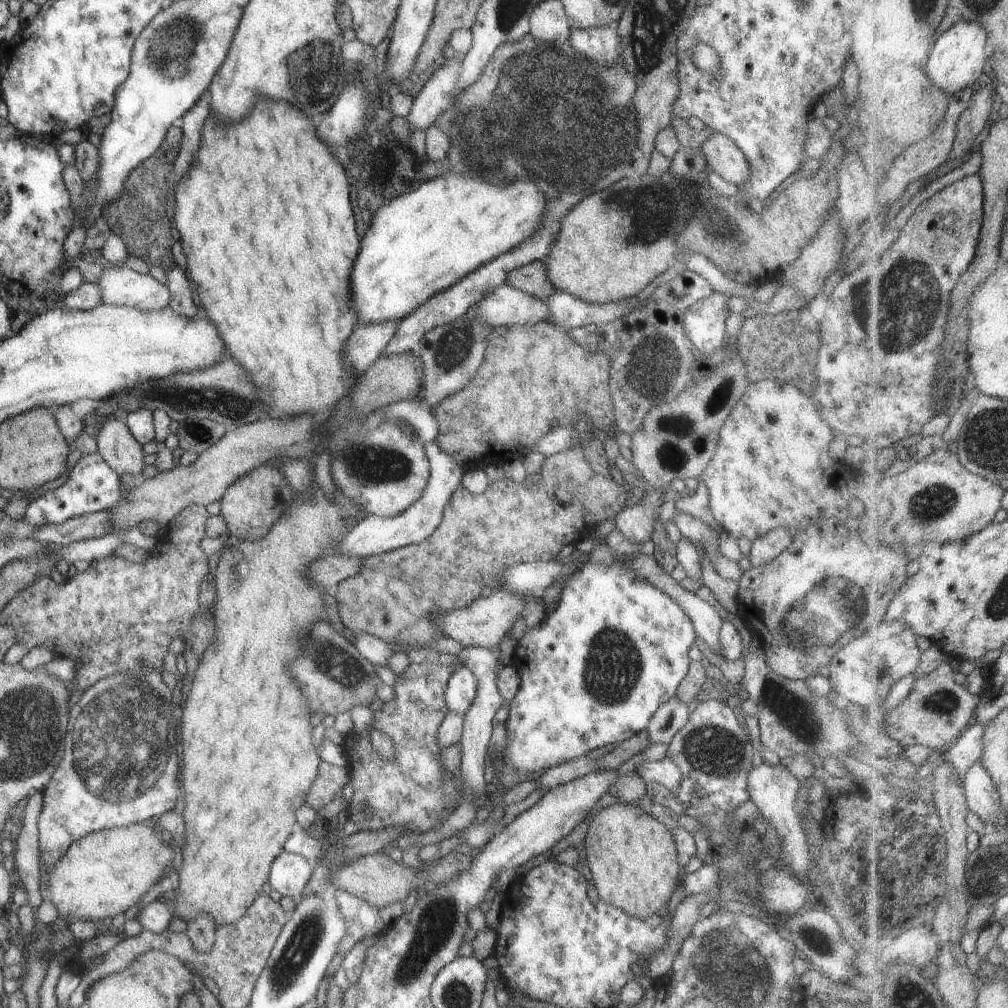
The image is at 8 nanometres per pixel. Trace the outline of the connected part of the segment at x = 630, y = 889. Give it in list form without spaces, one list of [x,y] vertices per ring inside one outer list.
[[[616,803],[600,809],[588,824],[584,837],[586,862],[592,878],[592,885],[601,901],[619,908],[621,912],[637,920],[645,920],[661,913],[681,882],[682,862],[676,851],[671,831],[655,818],[647,816],[642,807],[627,803]]]

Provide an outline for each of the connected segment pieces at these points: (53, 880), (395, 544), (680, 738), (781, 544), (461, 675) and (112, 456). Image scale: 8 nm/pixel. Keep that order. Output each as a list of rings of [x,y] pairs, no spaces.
[[[143,821],[122,827],[111,827],[87,833],[74,840],[55,864],[45,872],[48,878],[47,892],[42,898],[47,898],[56,906],[58,914],[63,913],[75,920],[92,920],[98,923],[108,923],[114,916],[125,912],[131,906],[139,904],[141,896],[157,882],[161,876],[161,868],[155,864],[155,854],[163,848],[157,840],[155,832]]]
[[[429,441],[423,445],[429,465],[428,481],[423,489],[423,494],[398,515],[392,517],[367,515],[359,520],[348,533],[344,534],[336,546],[334,554],[355,555],[360,559],[371,555],[377,556],[399,547],[416,545],[425,540],[434,528],[437,528],[442,517],[444,504],[449,500],[454,488],[460,484],[463,470],[457,467],[454,460],[441,451],[435,443]]]
[[[723,699],[699,701],[691,708],[687,722],[667,744],[665,757],[679,768],[679,784],[675,788],[666,788],[649,782],[644,796],[652,804],[665,806],[687,818],[697,819],[707,814],[714,819],[749,799],[746,779],[749,768],[754,766],[753,754],[749,736],[743,732]]]
[[[785,527],[767,531],[751,543],[748,559],[749,568],[757,568],[773,560],[792,541],[793,535]]]
[[[459,665],[449,677],[444,699],[448,712],[464,714],[475,696],[476,678],[465,665]]]
[[[105,418],[96,436],[97,452],[118,476],[133,474],[139,477],[144,468],[141,445],[132,437],[126,423]]]

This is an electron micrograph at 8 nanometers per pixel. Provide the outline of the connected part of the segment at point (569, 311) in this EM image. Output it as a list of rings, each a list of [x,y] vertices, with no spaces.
[[[555,291],[544,300],[548,308],[547,322],[557,325],[562,331],[588,324],[608,323],[633,309],[627,302],[634,296],[597,304],[585,302],[568,292]]]

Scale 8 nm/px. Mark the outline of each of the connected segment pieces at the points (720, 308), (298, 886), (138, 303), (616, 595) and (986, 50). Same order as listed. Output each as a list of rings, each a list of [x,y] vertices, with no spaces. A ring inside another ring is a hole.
[[[712,292],[691,304],[683,313],[685,336],[704,357],[723,344],[723,322],[731,314],[725,301],[731,296]]]
[[[281,850],[270,864],[266,881],[282,897],[298,899],[309,880],[312,867],[313,863],[303,856]]]
[[[122,264],[105,270],[96,280],[101,303],[127,305],[145,311],[168,307],[167,287],[148,274],[139,274]]]
[[[586,562],[580,569],[566,580],[566,586],[561,591],[558,607],[546,614],[539,625],[533,629],[526,629],[524,635],[516,641],[511,654],[511,664],[519,675],[519,686],[515,696],[509,701],[507,718],[502,722],[505,730],[506,744],[500,752],[503,764],[514,768],[515,772],[541,772],[557,766],[560,763],[587,754],[594,748],[605,744],[619,745],[633,734],[646,729],[651,714],[659,704],[663,704],[668,698],[675,695],[675,691],[681,679],[685,676],[690,659],[687,651],[694,644],[696,632],[691,619],[679,608],[679,605],[665,593],[662,593],[654,585],[647,581],[641,581],[634,571],[627,571],[622,565],[594,565]]]
[[[960,18],[954,22],[934,42],[933,50],[925,65],[928,77],[945,94],[953,96],[966,88],[977,88],[984,79],[987,56],[990,55],[990,39],[988,30],[977,21],[967,21]]]

